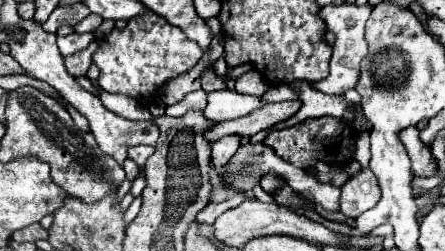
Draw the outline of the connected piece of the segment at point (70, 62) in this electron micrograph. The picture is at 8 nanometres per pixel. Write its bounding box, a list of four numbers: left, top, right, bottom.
[65,47,97,77]

